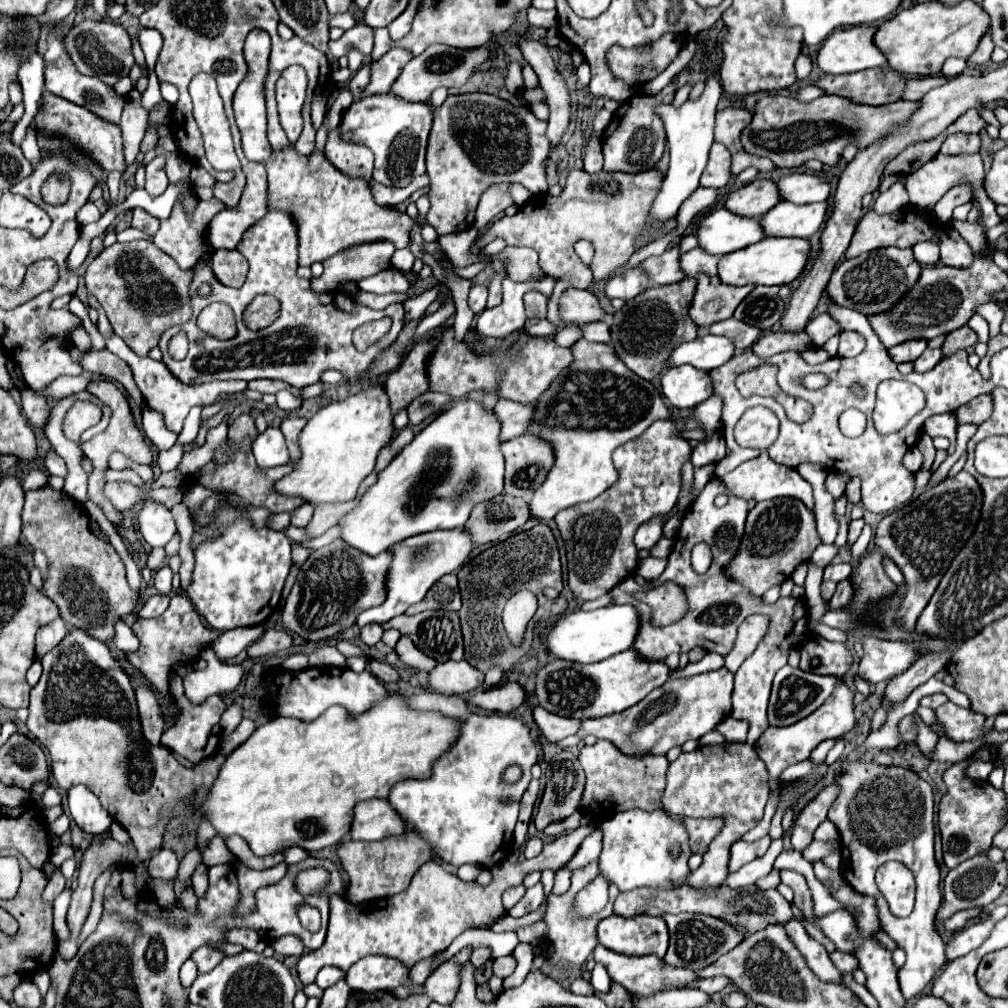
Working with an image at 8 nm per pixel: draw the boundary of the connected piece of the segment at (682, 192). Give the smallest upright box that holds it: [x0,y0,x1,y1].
[651,72,721,234]

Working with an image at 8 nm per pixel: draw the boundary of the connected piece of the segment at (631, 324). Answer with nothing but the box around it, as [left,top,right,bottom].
[611,278,697,380]

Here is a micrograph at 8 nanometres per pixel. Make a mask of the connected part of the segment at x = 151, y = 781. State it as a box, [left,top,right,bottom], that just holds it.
[27,628,225,892]

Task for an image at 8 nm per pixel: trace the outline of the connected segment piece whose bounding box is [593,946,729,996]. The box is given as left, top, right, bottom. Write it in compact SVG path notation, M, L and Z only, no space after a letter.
M597 946L595 952L593 952L593 958L597 962L603 962L609 976L619 982L621 986L625 986L631 994L635 996L653 996L657 992L665 992L665 990L673 990L673 988L699 988L703 992L717 992L721 988L725 988L729 984L727 978L723 976L715 976L711 980L707 978L699 978L697 972L693 970L687 970L687 968L675 968L675 966L669 966L663 962L663 958L657 958L657 956L637 956L637 958L631 958L631 956L623 956L623 954L615 954L611 950L607 950L605 946Z

